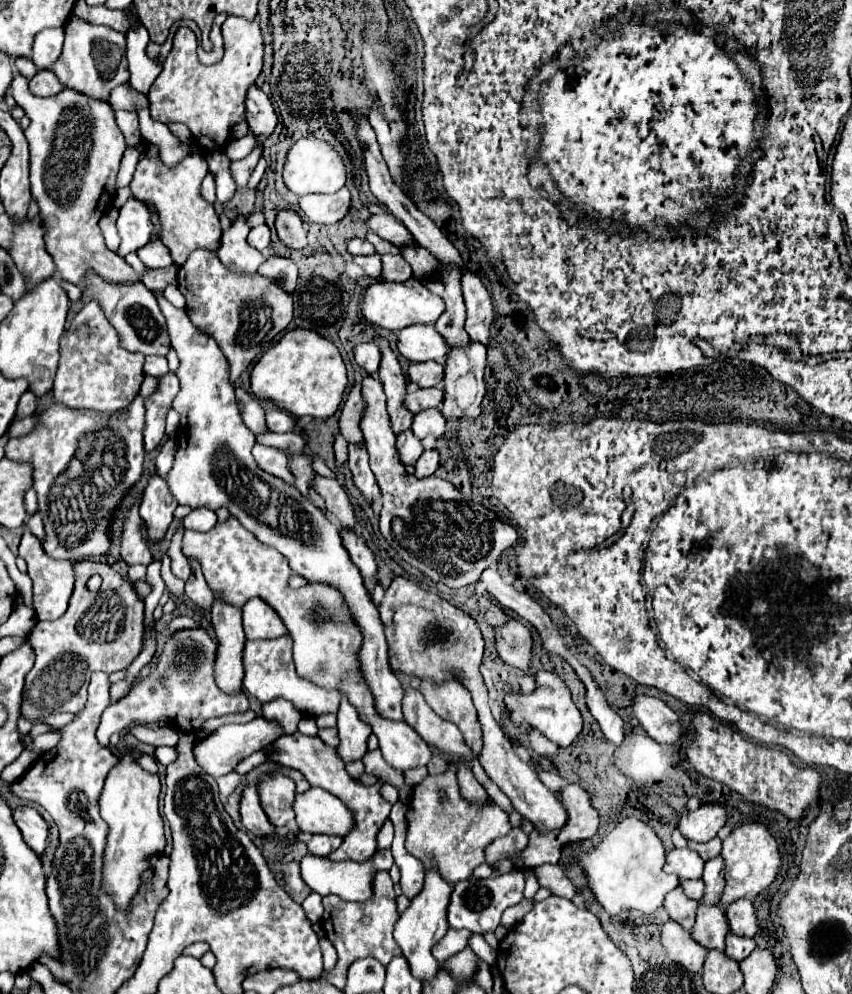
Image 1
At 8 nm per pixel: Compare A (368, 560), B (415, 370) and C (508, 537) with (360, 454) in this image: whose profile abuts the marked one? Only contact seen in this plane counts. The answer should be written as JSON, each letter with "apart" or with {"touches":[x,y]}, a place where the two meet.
{"A":"apart","B":"apart","C":{"touches":[371,468]}}

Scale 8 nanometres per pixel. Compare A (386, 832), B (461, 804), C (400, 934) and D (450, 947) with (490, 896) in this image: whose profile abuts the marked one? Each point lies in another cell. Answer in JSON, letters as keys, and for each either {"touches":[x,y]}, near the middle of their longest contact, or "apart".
{"A":"apart","B":{"touches":[461,880]},"C":{"touches":[447,907]},"D":{"touches":[462,928]}}

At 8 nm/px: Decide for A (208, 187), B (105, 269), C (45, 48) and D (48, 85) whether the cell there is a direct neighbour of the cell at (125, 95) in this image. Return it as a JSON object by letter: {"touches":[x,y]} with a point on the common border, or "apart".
{"A":"apart","B":{"touches":[111,104]},"C":"apart","D":"apart"}

